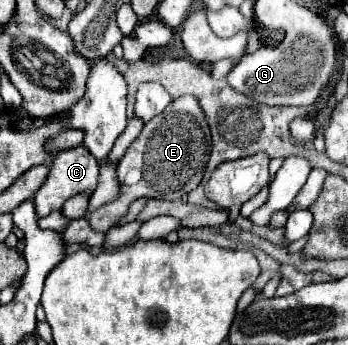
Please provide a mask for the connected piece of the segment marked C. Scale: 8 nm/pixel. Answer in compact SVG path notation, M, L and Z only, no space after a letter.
M83 145L55 153L51 169L49 169L49 175L47 175L45 183L41 185L41 189L35 193L35 199L33 199L37 215L45 217L51 211L59 211L61 205L67 199L71 199L73 195L93 193L95 187L97 187L97 183L99 183L99 163L97 163L97 159Z

